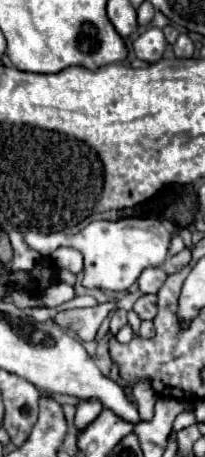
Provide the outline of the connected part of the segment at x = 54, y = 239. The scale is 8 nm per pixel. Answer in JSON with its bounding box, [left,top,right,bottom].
[23,218,171,292]

